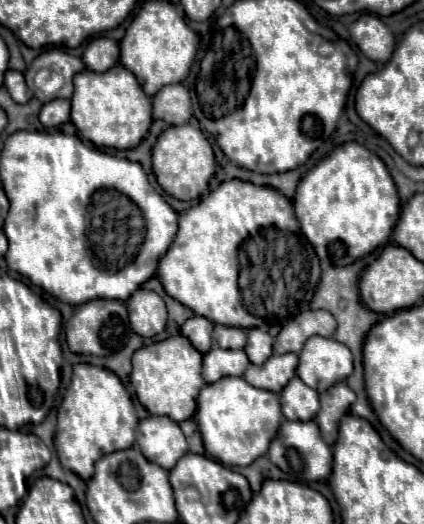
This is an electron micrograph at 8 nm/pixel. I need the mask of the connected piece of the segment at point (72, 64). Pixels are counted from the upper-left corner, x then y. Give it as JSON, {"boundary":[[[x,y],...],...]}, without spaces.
{"boundary":[[[50,49],[50,51],[38,55],[38,57],[32,61],[30,69],[26,71],[26,83],[36,91],[36,97],[38,97],[42,103],[46,103],[46,101],[52,99],[52,97],[42,95],[42,93],[34,87],[34,75],[36,75],[40,69],[52,69],[52,71],[60,73],[66,83],[64,83],[64,87],[56,93],[56,97],[70,99],[70,97],[72,97],[72,77],[74,77],[76,73],[84,71],[84,63],[82,63],[80,57],[68,55],[68,53],[60,51],[60,49]]]}

